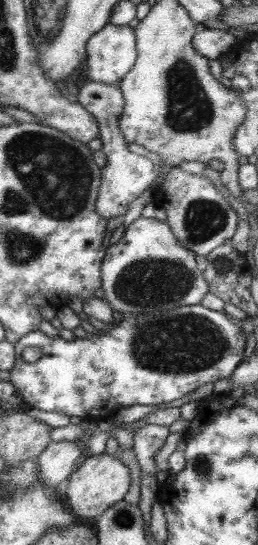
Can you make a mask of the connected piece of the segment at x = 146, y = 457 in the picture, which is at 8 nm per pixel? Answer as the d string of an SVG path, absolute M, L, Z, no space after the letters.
M145 424L133 431L133 453L138 462L138 466L147 475L156 474L153 455L161 449L165 443L165 437L169 435L167 426Z

